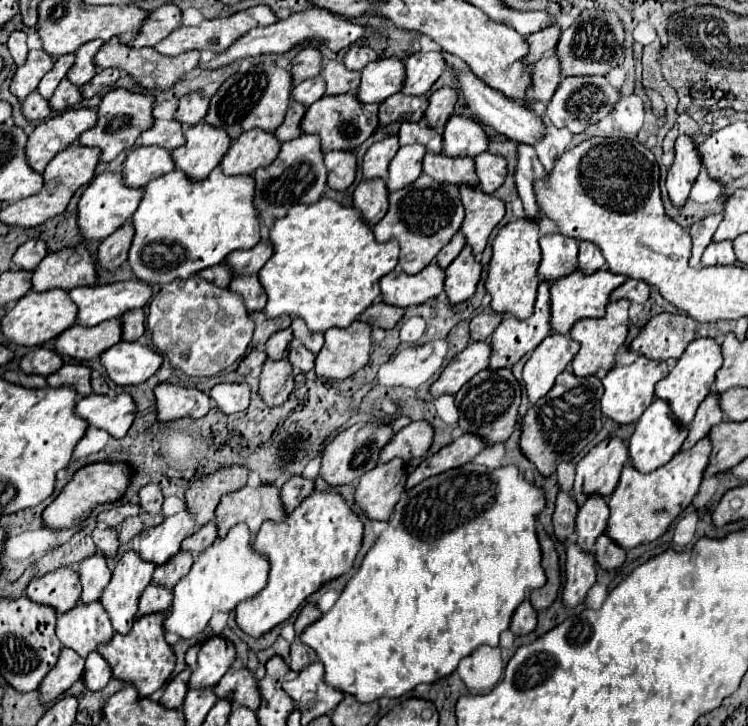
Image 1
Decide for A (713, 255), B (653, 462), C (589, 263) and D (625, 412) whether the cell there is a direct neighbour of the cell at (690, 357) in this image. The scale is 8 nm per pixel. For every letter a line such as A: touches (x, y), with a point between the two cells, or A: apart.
A: apart
B: touches (671, 411)
C: apart
D: touches (661, 379)

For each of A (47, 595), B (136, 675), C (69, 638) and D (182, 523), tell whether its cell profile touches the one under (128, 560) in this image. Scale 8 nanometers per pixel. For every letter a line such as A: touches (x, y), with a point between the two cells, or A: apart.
A: apart
B: touches (126, 632)
C: touches (107, 614)
D: touches (145, 559)

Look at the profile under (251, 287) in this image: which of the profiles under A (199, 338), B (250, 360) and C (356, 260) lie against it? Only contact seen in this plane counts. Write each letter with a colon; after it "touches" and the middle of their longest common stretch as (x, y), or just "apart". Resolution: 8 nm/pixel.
A: touches (241, 298)
B: apart
C: touches (263, 291)

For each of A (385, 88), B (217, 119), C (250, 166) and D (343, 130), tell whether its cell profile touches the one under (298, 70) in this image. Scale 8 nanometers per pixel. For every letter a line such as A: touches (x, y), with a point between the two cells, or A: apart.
A: apart
B: touches (291, 77)
C: apart
D: apart

